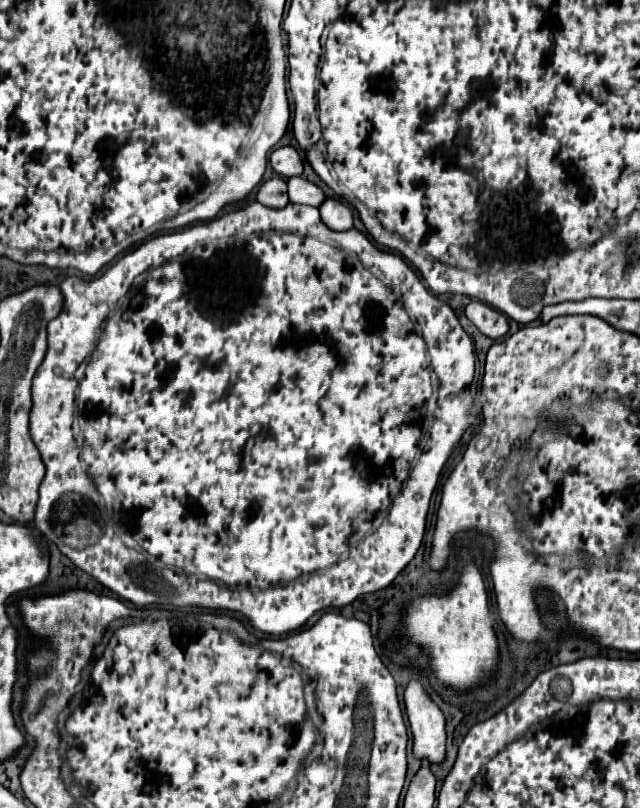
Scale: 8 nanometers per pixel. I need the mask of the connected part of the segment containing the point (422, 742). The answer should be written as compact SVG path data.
M418 679L410 681L404 693L404 703L406 703L410 731L412 731L414 757L420 761L426 759L430 765L444 763L446 759L444 715L426 695Z

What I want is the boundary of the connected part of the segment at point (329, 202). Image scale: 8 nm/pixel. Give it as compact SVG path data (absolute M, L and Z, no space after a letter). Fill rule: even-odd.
M326 199L320 207L320 215L322 221L336 231L348 231L354 227L354 215L350 211L350 207L346 207L344 203L336 201L336 199Z

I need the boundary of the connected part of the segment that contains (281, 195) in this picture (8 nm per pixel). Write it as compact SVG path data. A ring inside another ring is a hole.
M274 177L266 183L260 185L258 189L258 195L256 199L262 203L262 205L268 205L268 207L274 207L274 209L280 209L288 203L288 193L286 193L286 179L282 177Z

